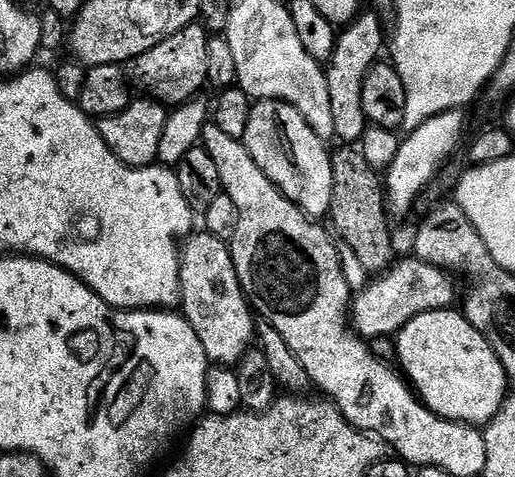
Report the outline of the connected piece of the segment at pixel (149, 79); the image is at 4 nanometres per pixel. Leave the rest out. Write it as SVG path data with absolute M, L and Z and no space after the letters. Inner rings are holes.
M198 22L191 23L185 29L173 33L161 45L153 45L149 53L141 53L141 57L132 59L126 68L128 80L132 88L139 87L144 96L150 97L164 105L190 103L200 94L202 87L208 86L207 60L209 32Z

